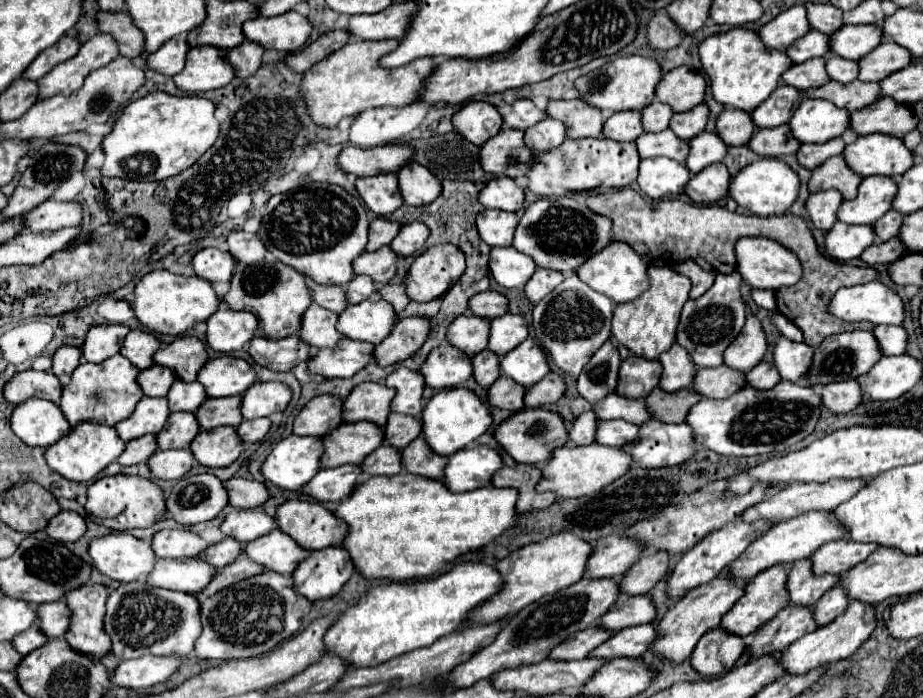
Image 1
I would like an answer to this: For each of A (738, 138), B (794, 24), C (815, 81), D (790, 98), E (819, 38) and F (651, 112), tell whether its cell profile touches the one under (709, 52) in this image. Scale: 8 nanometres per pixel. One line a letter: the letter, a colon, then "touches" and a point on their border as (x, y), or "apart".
A: touches (737, 109)
B: touches (765, 45)
C: touches (784, 71)
D: touches (766, 98)
E: touches (788, 56)
F: apart

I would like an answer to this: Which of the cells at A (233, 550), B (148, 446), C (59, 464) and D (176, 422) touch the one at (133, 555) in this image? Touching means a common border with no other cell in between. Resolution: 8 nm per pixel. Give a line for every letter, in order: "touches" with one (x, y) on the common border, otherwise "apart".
A: apart
B: apart
C: apart
D: apart

